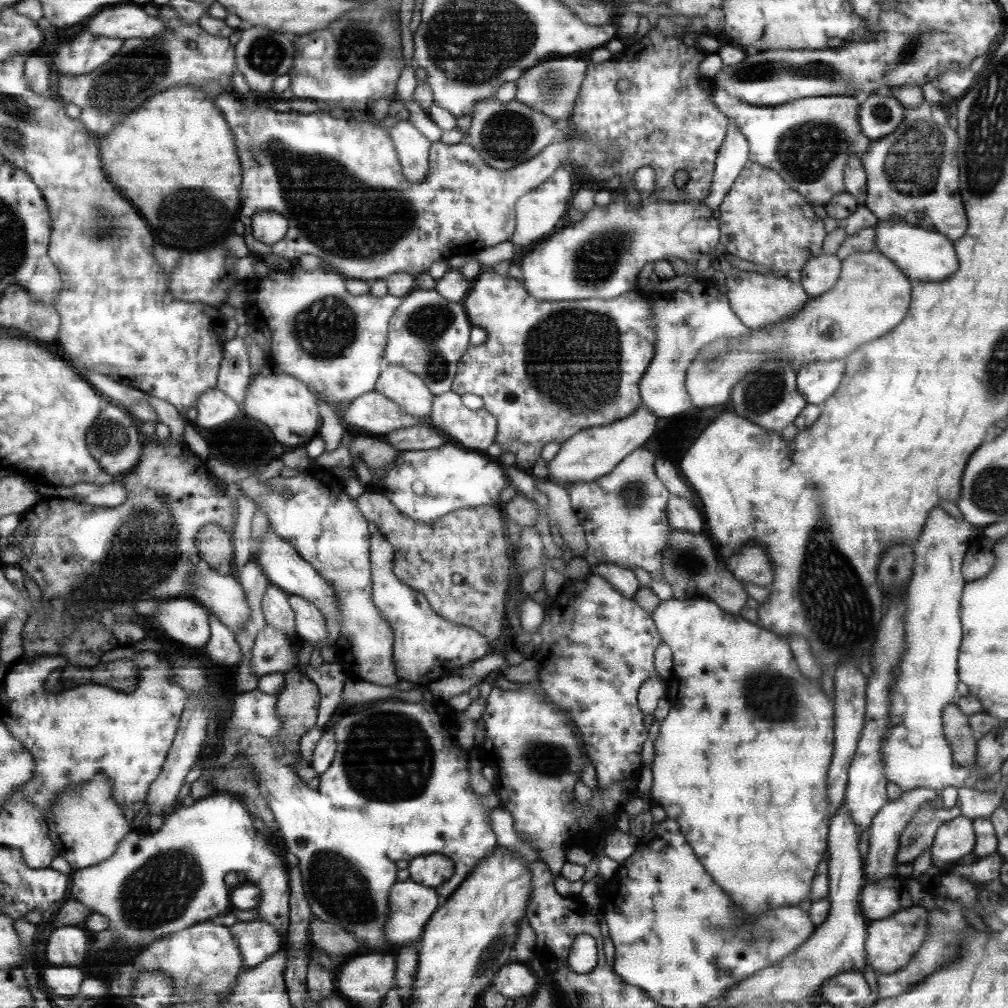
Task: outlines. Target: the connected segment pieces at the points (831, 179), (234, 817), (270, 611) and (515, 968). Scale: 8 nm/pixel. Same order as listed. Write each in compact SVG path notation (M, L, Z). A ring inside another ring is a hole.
M716 88L713 92L714 103L737 126L749 143L749 160L770 170L779 171L782 177L808 202L825 206L835 194L845 191L845 168L852 155L858 158L873 145L863 134L859 122L860 101L850 94L826 95L801 98L780 106L752 106L742 98L736 98L730 91Z
M225 790L195 801L191 806L177 806L164 816L163 825L158 830L132 829L110 860L73 873L70 895L110 918L109 930L117 934L111 948L128 953L128 948L132 946L148 946L172 933L198 925L198 922L228 914L234 906L226 876L238 872L245 872L246 882L261 890L261 903L255 909L261 916L259 920L275 926L284 939L291 928L291 870L288 858L285 852L281 852L281 845L271 842L270 835L266 835L257 818L251 816L239 795Z
M270 584L263 594L261 605L268 626L274 626L276 630L294 636L296 634L295 612L289 603L289 595L279 586Z
M508 963L496 974L496 982L492 982L490 988L494 988L505 999L522 998L532 992L535 994L540 988L540 975L534 973L527 964Z

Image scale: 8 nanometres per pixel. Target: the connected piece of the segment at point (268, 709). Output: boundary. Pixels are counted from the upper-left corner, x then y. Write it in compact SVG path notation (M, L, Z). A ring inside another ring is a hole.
M253 690L247 693L237 693L235 696L234 709L232 709L231 724L222 731L220 737L221 751L217 755L216 764L211 767L223 768L237 756L237 746L239 740L245 734L258 734L266 739L279 736L282 732L282 719L278 713L278 695L266 694L261 690Z

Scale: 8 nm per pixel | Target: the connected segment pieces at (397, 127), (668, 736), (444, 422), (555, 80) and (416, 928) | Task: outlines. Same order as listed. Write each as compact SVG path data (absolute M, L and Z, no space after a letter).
M409 119L398 121L390 128L390 135L407 179L411 183L423 181L430 172L429 155L433 143Z
M681 594L674 598L661 601L656 610L652 613L654 615L655 626L659 630L659 634L663 637L662 644L667 644L673 654L673 675L666 681L666 692L664 697L670 702L670 712L668 716L660 723L659 735L654 741L655 757L652 762L653 773L653 785L651 787L651 805L657 805L666 812L666 818L674 818L676 814L676 822L680 822L680 826L684 826L684 834L688 834L688 842L692 842L694 846L694 852L700 854L700 858L704 858L704 866L708 866L707 873L712 874L712 878L716 878L716 882L720 882L720 886L724 886L724 890L728 890L728 894L732 898L732 902L736 902L736 905L742 907L745 912L745 922L752 922L755 919L754 914L758 912L764 912L768 909L772 910L774 907L779 906L792 906L799 905L802 901L806 901L808 895L811 893L812 885L814 884L816 873L818 872L819 864L826 854L826 850L829 850L830 838L828 836L828 822L830 822L830 799L828 798L828 770L831 770L830 762L832 762L832 750L835 750L835 746L832 746L832 742L835 742L835 706L832 704L832 700L826 698L826 694L820 690L820 684L812 682L810 678L806 678L803 671L796 666L796 660L793 657L793 651L790 650L791 646L788 646L788 642L784 640L784 635L779 636L775 631L769 631L765 628L758 628L746 620L738 620L740 616L732 615L729 611L725 611L717 603L712 602L710 599L704 599L698 596L694 598L685 598Z
M445 393L438 395L431 408L431 414L426 421L429 426L438 430L442 435L450 438L452 443L466 450L481 450L482 452L494 443L497 420L482 407L480 410L472 410L462 404L460 395Z
M560 58L560 60L540 62L540 65L529 69L515 82L517 87L515 99L556 121L570 122L583 82L587 78L588 69L589 65L582 58Z
M408 877L392 886L386 928L387 939L391 943L406 945L421 941L427 922L431 920L443 901L443 898L436 894L436 890L430 886L416 884Z

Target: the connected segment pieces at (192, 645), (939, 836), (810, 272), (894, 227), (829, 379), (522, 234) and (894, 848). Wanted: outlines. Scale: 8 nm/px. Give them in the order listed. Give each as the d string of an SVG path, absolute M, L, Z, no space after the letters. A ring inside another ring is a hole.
M191 599L160 600L160 609L154 614L162 630L186 648L202 650L211 636L208 610Z
M957 816L937 828L932 846L933 865L937 868L956 861L966 854L974 852L977 837L972 828L973 820L965 816Z
M821 254L819 257L812 257L803 266L800 274L800 284L808 295L820 296L832 289L839 281L843 268L842 259L836 255Z
M879 220L875 224L875 248L882 251L911 280L913 286L919 283L940 282L956 273L959 268L956 250L947 236L940 231L927 231L926 228L911 223Z
M834 360L834 362L824 362L824 364L804 365L797 385L802 391L803 397L807 399L807 404L822 406L822 402L836 392L840 386L842 374L844 372L844 360Z
M559 166L556 173L550 180L543 182L542 185L532 189L530 193L523 194L519 198L518 204L515 205L517 212L516 220L517 225L515 234L511 238L511 242L516 245L528 246L532 242L538 240L546 240L552 234L552 228L556 228L558 220L564 216L566 212L566 202L572 198L572 180L570 180L570 166Z
M920 787L903 791L900 798L888 801L879 814L871 822L870 848L868 853L867 875L870 882L875 883L884 879L901 879L896 873L896 854L898 854L900 837L903 830L911 824L912 817L925 802L940 801L941 793L933 788Z

